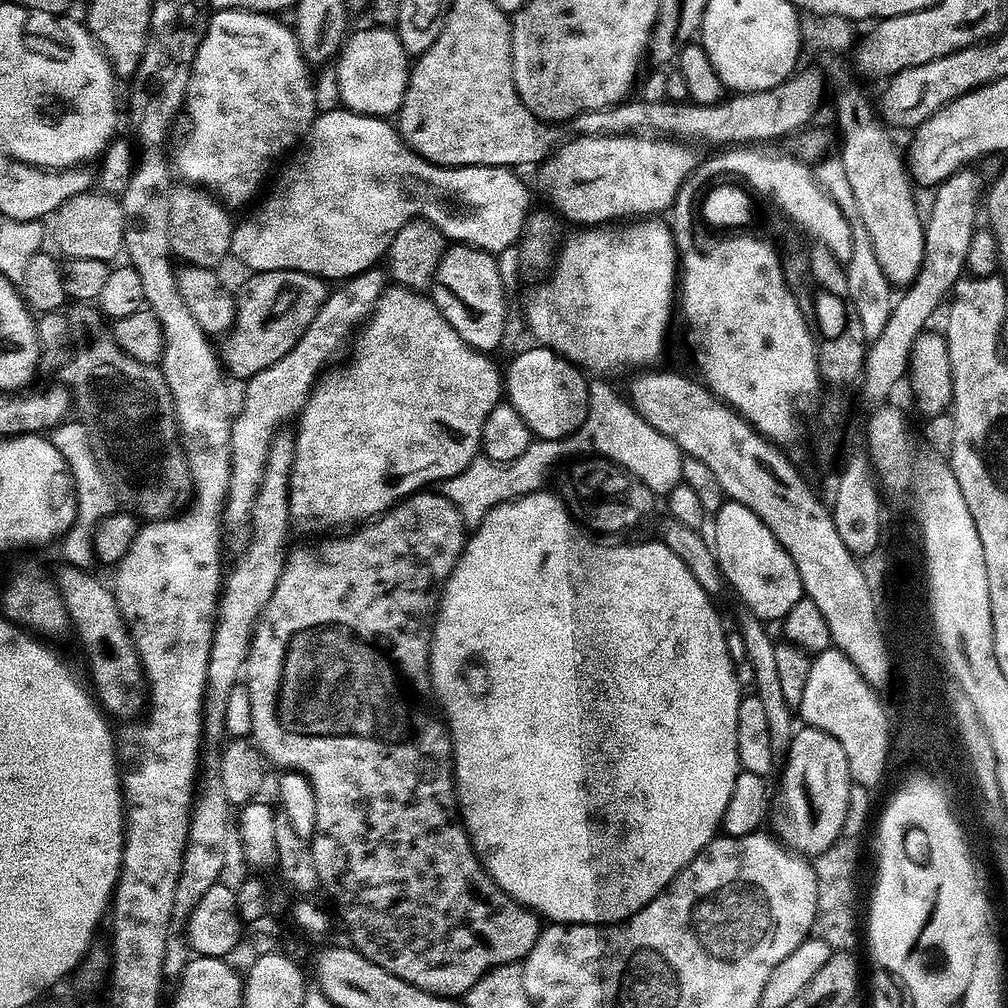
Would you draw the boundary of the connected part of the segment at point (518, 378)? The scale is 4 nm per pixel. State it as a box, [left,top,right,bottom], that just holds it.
[506,346,588,440]

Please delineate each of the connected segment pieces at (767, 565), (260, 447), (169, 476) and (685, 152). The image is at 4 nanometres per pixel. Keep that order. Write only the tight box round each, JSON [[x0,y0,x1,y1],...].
[[710,502,804,621],[224,266,386,532],[66,307,192,522],[538,134,698,226]]

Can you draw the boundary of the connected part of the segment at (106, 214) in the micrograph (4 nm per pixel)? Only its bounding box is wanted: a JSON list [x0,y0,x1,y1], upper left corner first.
[50,190,126,262]

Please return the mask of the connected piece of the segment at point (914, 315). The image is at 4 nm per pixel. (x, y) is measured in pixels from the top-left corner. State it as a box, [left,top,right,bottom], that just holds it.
[886,170,982,333]

